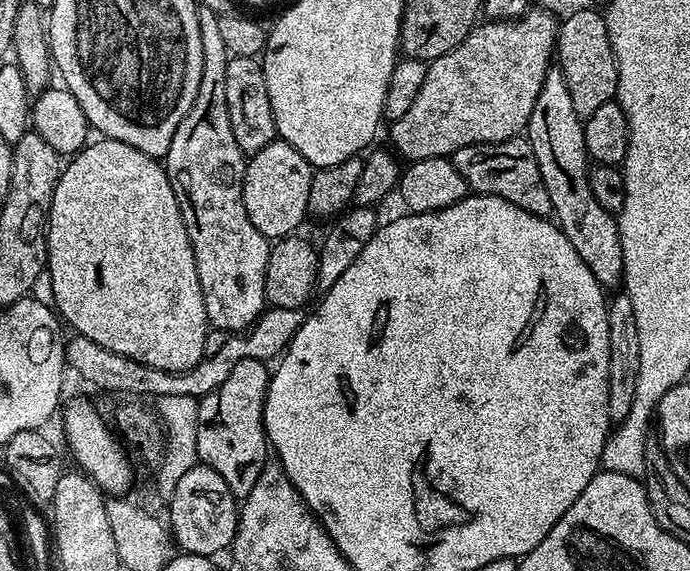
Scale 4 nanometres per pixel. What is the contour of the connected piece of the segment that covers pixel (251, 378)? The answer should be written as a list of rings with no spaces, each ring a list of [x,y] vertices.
[[[243,360],[230,370],[230,378],[226,378],[218,390],[203,397],[198,406],[199,463],[217,472],[238,498],[254,490],[254,482],[258,482],[270,460],[270,445],[264,432],[264,403],[269,379],[270,368],[265,361]]]

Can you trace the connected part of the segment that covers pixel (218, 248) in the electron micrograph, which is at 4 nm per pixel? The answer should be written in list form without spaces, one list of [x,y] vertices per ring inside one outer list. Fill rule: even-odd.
[[[199,9],[202,78],[186,118],[174,130],[166,171],[194,250],[209,325],[222,332],[247,332],[266,310],[264,291],[270,241],[250,222],[242,198],[246,153],[234,142],[234,130],[230,130],[230,114],[226,110],[226,66],[230,57],[218,31],[219,21],[220,16],[210,9]]]

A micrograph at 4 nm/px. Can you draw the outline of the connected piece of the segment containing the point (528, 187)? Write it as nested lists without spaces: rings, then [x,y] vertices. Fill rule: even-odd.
[[[513,138],[493,144],[462,146],[451,157],[454,170],[462,174],[473,193],[497,196],[535,216],[545,218],[553,215],[550,194],[546,194],[546,182],[542,182],[542,170],[534,158],[534,150],[527,139]]]

